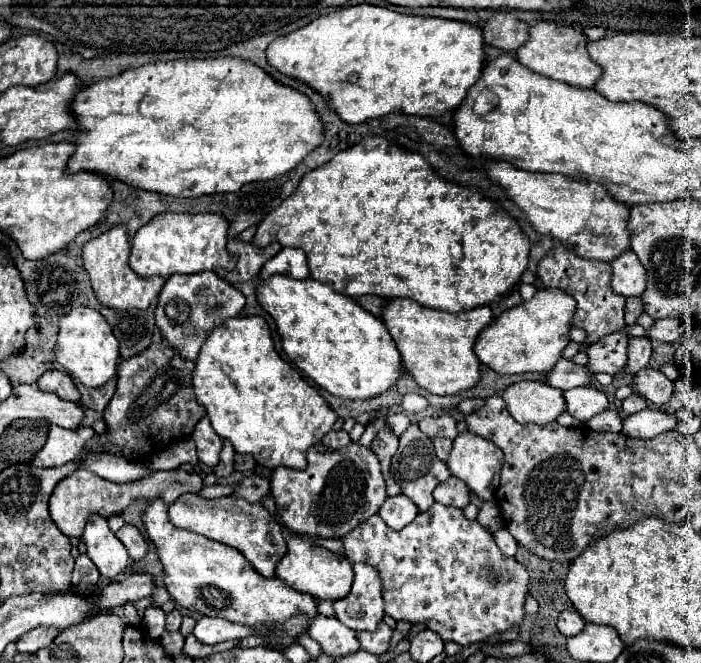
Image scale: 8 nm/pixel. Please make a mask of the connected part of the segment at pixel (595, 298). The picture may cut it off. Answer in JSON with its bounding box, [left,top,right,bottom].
[537,244,625,346]

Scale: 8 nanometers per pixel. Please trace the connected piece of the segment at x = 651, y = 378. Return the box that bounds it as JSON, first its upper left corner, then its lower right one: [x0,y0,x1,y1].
[635,368,673,406]

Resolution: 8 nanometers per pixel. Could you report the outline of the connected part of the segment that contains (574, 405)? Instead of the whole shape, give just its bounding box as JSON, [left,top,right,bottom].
[565,386,609,422]

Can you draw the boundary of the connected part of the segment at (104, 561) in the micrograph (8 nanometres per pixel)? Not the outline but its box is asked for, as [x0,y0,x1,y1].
[83,516,129,580]

